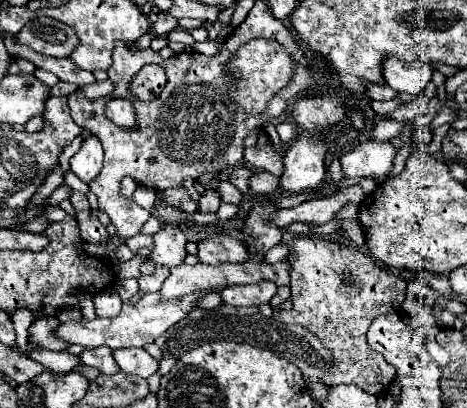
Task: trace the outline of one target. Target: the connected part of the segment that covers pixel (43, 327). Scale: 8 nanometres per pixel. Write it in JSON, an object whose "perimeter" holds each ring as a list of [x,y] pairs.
{"perimeter":[[[56,316],[50,318],[42,318],[32,322],[29,327],[29,340],[40,344],[43,348],[52,351],[63,351],[67,349],[71,343],[65,342],[55,336],[54,330],[52,328],[52,319],[58,319]]]}

